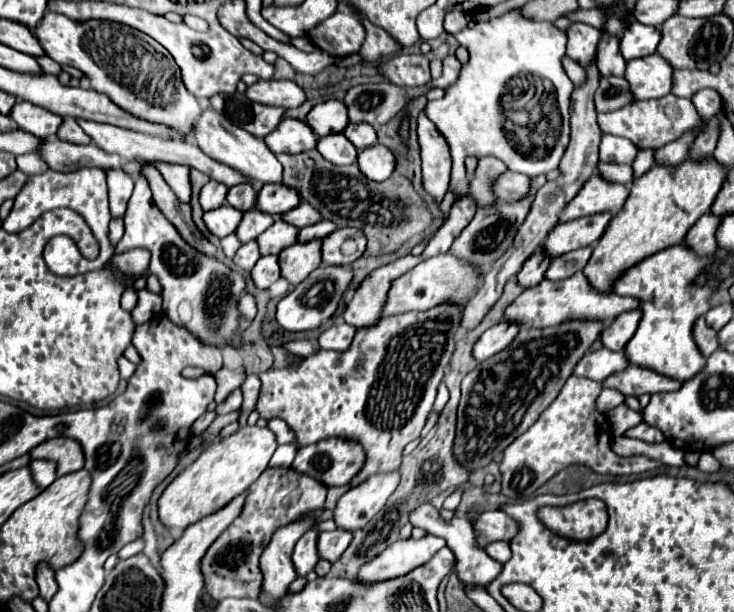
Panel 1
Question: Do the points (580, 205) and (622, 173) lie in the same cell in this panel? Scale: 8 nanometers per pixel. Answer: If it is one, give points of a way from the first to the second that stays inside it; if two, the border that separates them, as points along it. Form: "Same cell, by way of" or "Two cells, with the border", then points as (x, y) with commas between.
Two cells, with the border (595, 172), (598, 172), (598, 175), (601, 175), (605, 181), (621, 183), (621, 185), (630, 187)

